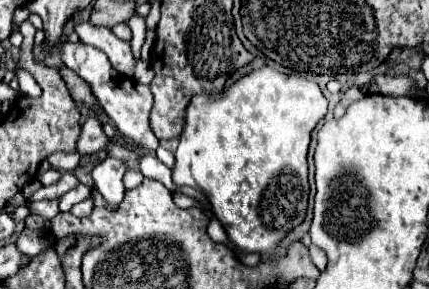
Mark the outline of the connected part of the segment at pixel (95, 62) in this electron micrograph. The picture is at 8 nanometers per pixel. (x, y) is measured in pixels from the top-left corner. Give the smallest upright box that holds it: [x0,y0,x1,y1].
[61,43,159,149]

